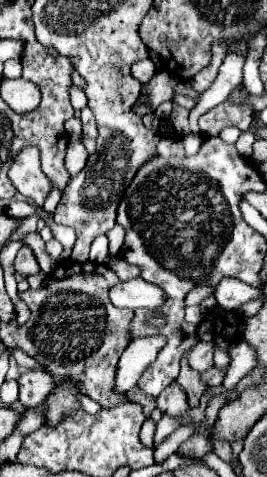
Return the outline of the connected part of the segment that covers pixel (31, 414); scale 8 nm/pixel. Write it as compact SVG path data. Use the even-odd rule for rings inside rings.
M42 402L36 408L24 410L18 424L16 424L16 430L22 436L28 436L28 432L34 432L34 430L38 430L40 426L46 424L46 414L48 414L48 402Z

